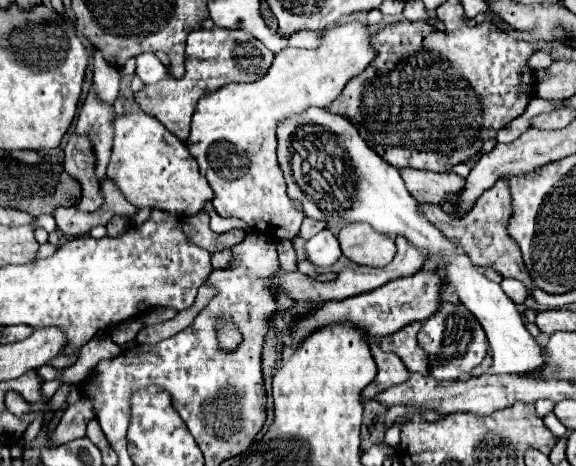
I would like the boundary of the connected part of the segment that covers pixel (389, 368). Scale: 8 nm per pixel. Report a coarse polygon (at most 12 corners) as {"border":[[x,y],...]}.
{"border":[[370,344],[376,380],[362,390],[372,400],[382,390],[402,384],[410,372],[394,352]]}

